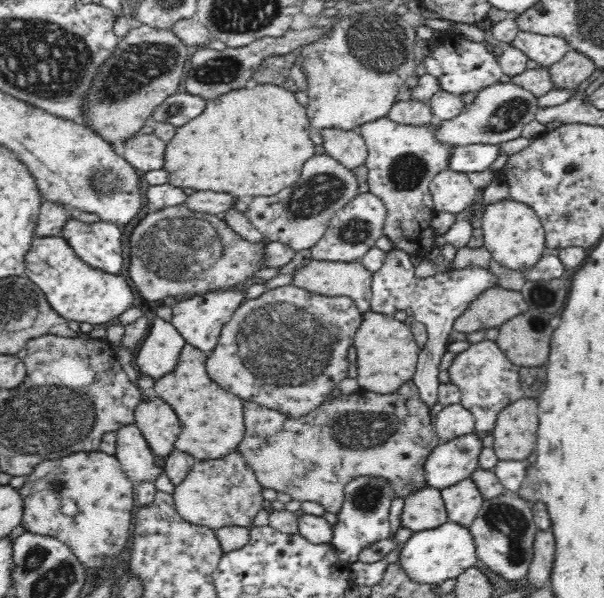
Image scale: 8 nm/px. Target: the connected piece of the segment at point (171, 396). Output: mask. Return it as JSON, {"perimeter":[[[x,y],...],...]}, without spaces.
{"perimeter":[[[185,344],[179,354],[175,370],[164,374],[153,384],[153,394],[171,405],[181,420],[181,436],[177,437],[174,448],[194,456],[197,462],[219,460],[235,452],[243,440],[243,404],[235,394],[221,390],[209,378],[206,371],[208,353]]]}

